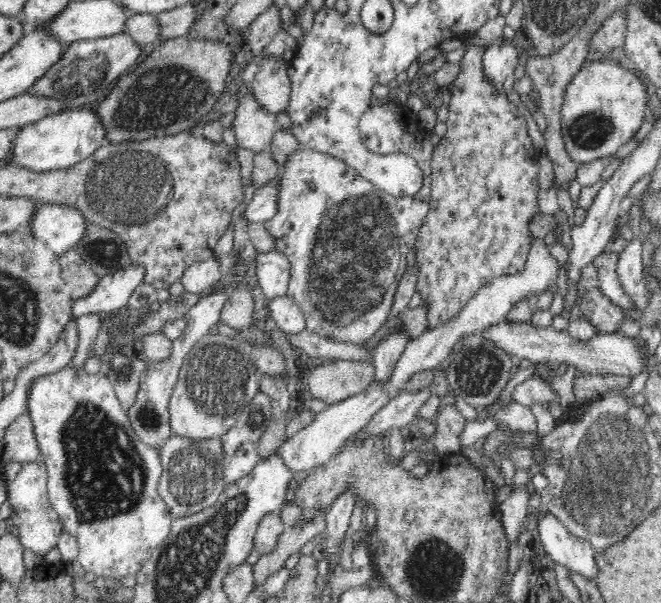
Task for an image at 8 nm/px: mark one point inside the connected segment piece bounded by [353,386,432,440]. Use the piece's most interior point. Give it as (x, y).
(399, 411)

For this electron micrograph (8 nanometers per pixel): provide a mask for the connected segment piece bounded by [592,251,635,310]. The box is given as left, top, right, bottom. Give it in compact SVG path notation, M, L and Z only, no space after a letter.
M604 251L593 258L592 263L597 270L599 281L598 288L604 293L604 296L607 296L618 307L635 310L633 302L629 299L618 278L616 268L618 257L618 253Z

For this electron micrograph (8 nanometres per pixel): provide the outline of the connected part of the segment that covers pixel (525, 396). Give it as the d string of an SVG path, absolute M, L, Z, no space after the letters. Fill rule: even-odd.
M532 377L518 384L511 394L509 403L518 402L524 405L532 405L534 402L542 402L548 410L550 406L559 403L558 395L548 387L543 377Z

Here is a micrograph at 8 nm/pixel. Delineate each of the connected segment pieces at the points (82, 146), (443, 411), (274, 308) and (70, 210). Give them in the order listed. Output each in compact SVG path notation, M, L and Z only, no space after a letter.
M74 108L54 113L22 127L14 140L11 160L17 167L29 168L36 172L60 170L87 159L92 152L105 145L106 133L104 133L104 125L98 119L98 114Z
M455 405L440 408L434 419L436 431L432 436L433 446L440 455L455 454L460 450L460 434L467 419L456 409Z
M287 294L270 299L266 303L272 320L285 334L298 334L298 332L306 329L303 312Z
M39 204L37 212L30 220L30 229L34 238L41 240L57 256L74 248L86 232L87 221L74 207L56 204Z

